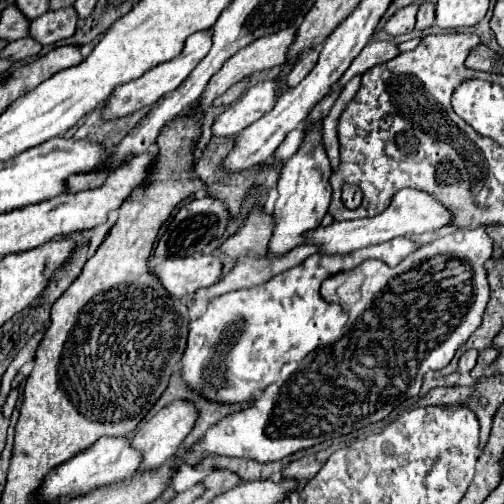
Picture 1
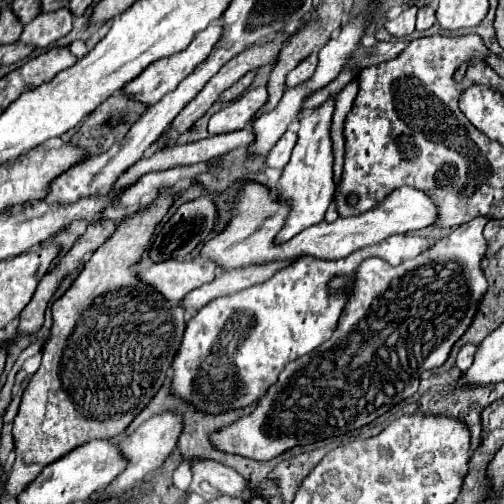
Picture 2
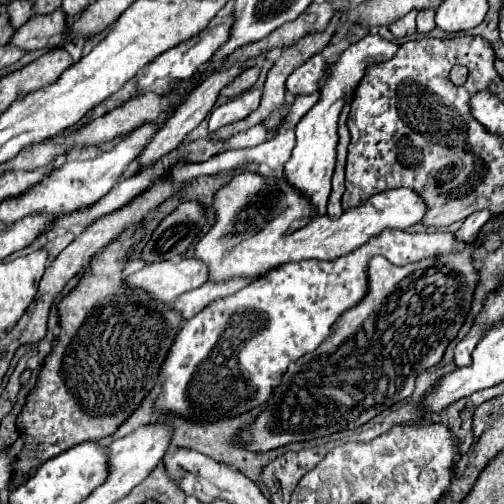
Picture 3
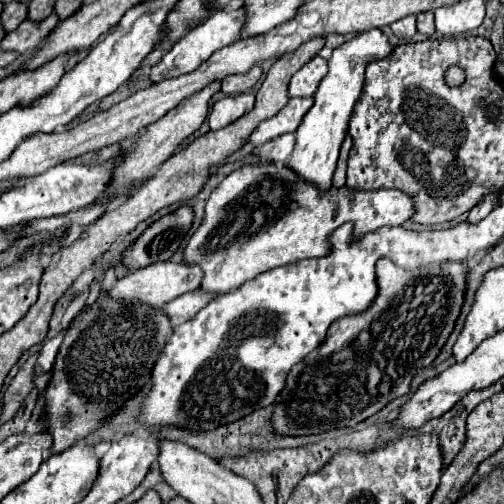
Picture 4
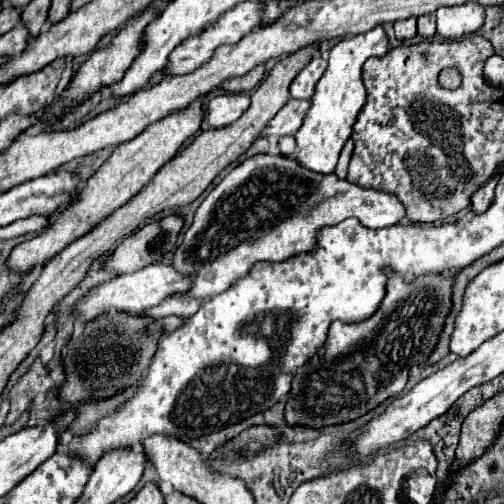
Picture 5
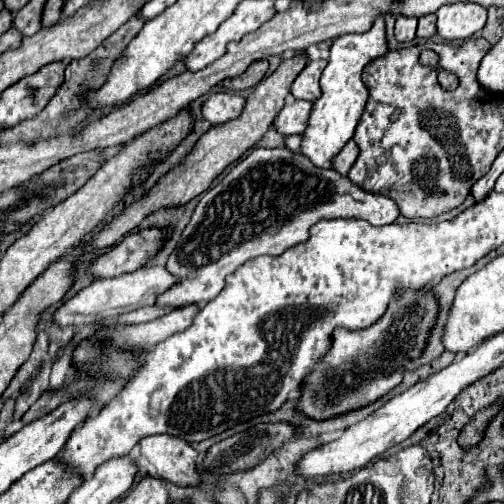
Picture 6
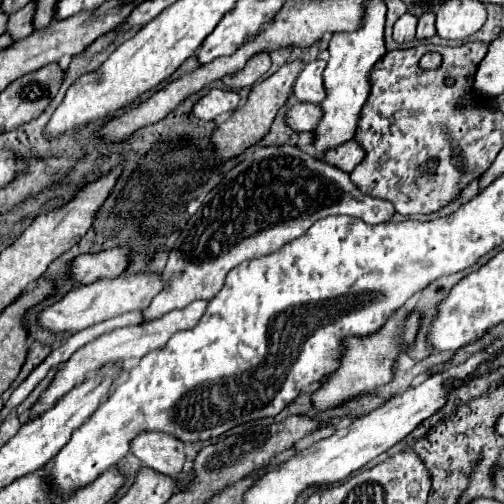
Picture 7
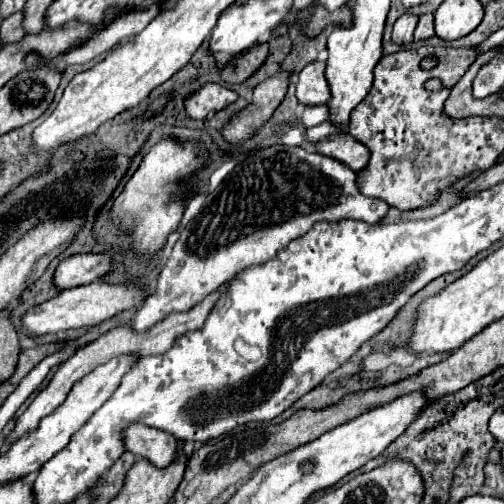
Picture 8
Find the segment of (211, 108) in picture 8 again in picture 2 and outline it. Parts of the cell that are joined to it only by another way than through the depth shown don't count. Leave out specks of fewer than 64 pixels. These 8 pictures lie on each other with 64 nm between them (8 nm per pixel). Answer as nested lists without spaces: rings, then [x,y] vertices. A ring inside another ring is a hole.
[[[266,86],[246,90],[238,100],[226,104],[220,112],[216,112],[216,114],[210,118],[210,124],[208,124],[210,136],[228,134],[228,132],[236,132],[236,130],[246,128],[248,124],[254,122],[258,110],[260,110],[266,102],[268,102]]]

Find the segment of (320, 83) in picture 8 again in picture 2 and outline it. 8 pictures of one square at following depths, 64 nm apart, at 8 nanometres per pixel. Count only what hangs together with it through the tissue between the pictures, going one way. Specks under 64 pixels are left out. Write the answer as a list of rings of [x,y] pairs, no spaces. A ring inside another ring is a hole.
[[[312,52],[308,58],[304,58],[304,60],[302,60],[302,62],[288,74],[288,78],[286,78],[286,86],[288,86],[288,88],[294,88],[294,86],[306,82],[306,80],[314,74],[316,64],[318,64],[318,52]]]

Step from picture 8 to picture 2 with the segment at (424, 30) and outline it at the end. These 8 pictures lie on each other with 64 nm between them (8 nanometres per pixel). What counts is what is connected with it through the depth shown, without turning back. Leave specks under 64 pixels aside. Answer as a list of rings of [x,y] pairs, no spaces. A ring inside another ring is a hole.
[[[422,6],[418,10],[418,20],[416,20],[416,30],[428,30],[436,22],[436,10],[432,6]]]

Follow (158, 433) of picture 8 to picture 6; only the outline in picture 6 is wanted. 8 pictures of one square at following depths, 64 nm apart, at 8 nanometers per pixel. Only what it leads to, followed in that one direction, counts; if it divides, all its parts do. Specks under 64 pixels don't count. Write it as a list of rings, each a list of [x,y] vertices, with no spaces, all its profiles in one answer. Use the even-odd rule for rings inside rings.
[[[156,434],[140,440],[142,456],[158,470],[162,480],[168,480],[176,486],[200,486],[200,472],[196,468],[198,452],[186,444],[186,440]]]

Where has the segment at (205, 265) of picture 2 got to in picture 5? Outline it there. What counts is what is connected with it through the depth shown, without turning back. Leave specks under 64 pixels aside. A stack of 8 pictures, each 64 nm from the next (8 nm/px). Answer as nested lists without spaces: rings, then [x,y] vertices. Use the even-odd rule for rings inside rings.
[[[150,264],[138,272],[132,274],[122,274],[110,282],[104,282],[100,286],[96,286],[88,298],[80,300],[76,304],[76,314],[84,318],[84,322],[96,318],[98,314],[110,312],[110,310],[124,310],[124,312],[144,312],[148,308],[158,306],[162,300],[180,294],[180,292],[188,292],[188,288],[192,286],[192,276],[184,276],[180,272],[176,272],[176,268],[170,268],[168,264]]]

